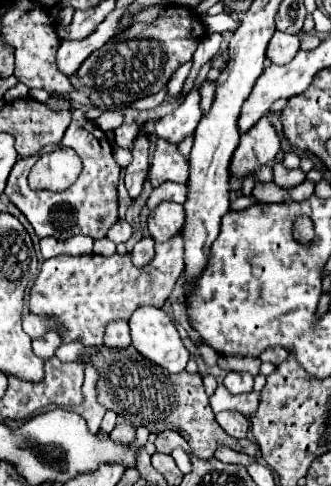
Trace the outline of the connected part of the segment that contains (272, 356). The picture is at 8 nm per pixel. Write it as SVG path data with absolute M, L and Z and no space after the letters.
M270 347L270 349L266 349L262 355L260 355L260 359L262 361L268 361L268 363L272 363L272 365L280 365L280 363L284 363L286 359L288 359L288 351L286 349L282 349L282 347Z

